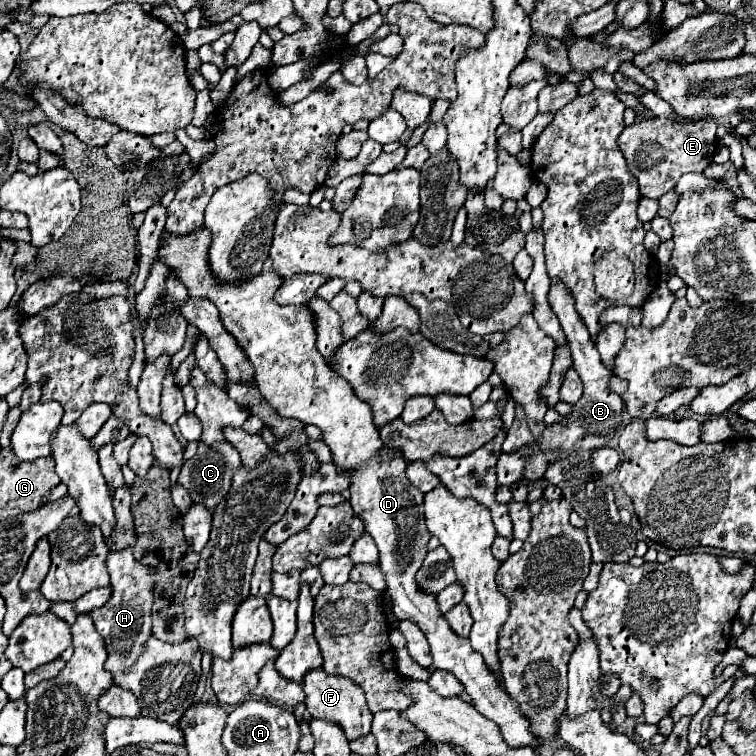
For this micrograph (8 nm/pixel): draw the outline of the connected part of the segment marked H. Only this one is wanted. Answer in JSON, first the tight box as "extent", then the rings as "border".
{"extent":[93,549,155,673],"border":[[[131,549],[109,553],[107,557],[107,571],[111,575],[113,597],[107,605],[93,611],[93,623],[97,631],[107,641],[109,659],[105,669],[111,673],[123,671],[135,663],[135,659],[143,653],[143,645],[151,637],[151,605],[153,605],[153,583],[155,583],[155,569],[149,569],[133,559]]]}

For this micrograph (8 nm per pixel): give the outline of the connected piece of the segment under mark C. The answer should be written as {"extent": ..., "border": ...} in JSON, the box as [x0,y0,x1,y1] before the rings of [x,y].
{"extent":[179,441,241,511],"border":[[[221,441],[219,445],[199,443],[197,455],[193,459],[189,459],[187,463],[183,463],[179,483],[189,491],[193,503],[201,503],[209,511],[213,511],[215,505],[227,495],[227,489],[231,487],[231,477],[239,467],[241,467],[239,451],[231,443],[227,443],[227,441]]]}

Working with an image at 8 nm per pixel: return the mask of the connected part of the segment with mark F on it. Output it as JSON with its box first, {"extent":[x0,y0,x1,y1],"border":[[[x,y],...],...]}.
{"extent":[303,669,373,741],"border":[[[313,669],[311,673],[307,673],[307,677],[303,677],[303,691],[307,695],[305,699],[307,711],[317,719],[325,719],[341,725],[349,741],[355,741],[371,731],[373,715],[367,709],[363,689],[359,689],[359,685],[355,685],[353,681],[347,681],[345,677],[339,675],[323,673],[323,669]]]}

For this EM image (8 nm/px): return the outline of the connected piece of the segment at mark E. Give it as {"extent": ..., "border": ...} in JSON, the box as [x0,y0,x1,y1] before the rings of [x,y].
{"extent":[619,117,717,199],"border":[[[667,117],[639,119],[631,127],[625,127],[619,137],[619,149],[627,159],[629,171],[635,173],[635,179],[639,181],[641,195],[659,199],[663,193],[671,191],[677,185],[681,175],[691,171],[701,173],[707,163],[711,163],[717,149],[715,131],[715,121],[675,121]]]}

